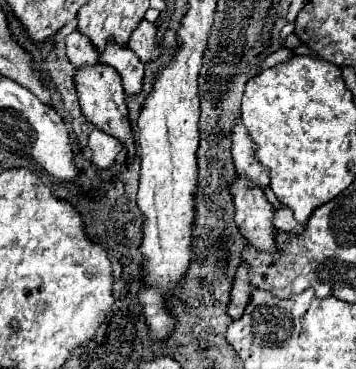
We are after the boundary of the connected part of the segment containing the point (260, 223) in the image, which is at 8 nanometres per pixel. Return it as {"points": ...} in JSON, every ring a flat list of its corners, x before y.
{"points":[[243,178,233,184,231,192,235,202,235,222,243,238,261,252,279,254,275,238,277,228,273,224,275,208,269,204,265,192]]}

